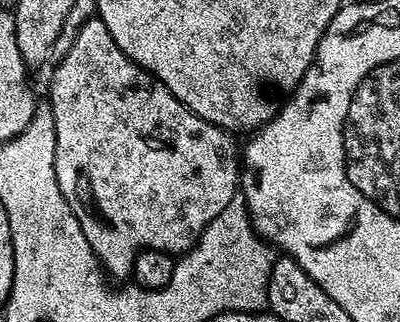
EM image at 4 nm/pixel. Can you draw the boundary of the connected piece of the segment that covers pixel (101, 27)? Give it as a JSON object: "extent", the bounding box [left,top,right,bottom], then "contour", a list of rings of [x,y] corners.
{"extent":[50,18,242,277],"contour":[[[91,18],[76,32],[76,37],[72,40],[72,45],[68,48],[68,53],[60,60],[60,65],[52,72],[52,97],[50,103],[54,122],[56,123],[56,175],[61,181],[68,182],[71,176],[80,175],[84,179],[84,184],[88,187],[88,192],[92,195],[92,204],[96,207],[96,212],[105,220],[106,223],[101,226],[102,236],[96,238],[92,243],[92,248],[96,256],[100,259],[100,266],[109,277],[125,276],[131,277],[132,267],[136,261],[136,256],[143,252],[145,248],[162,250],[173,254],[183,254],[196,244],[200,239],[204,228],[210,226],[210,222],[238,194],[238,185],[240,183],[240,173],[242,171],[241,161],[238,159],[238,144],[231,140],[229,133],[216,124],[206,122],[198,114],[194,114],[162,82],[155,80],[153,76],[144,68],[138,67],[135,62],[121,50],[114,42],[114,38],[106,30],[106,26],[99,18]]]}

